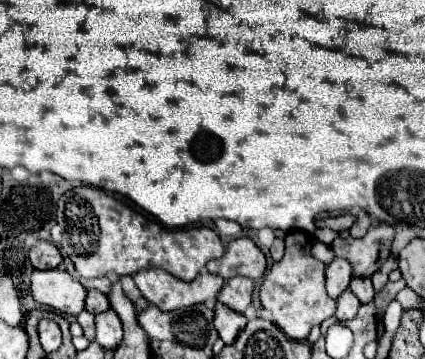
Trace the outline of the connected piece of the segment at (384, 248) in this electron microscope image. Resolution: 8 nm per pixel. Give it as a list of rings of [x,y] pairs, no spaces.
[[[374,220],[364,238],[336,238],[332,250],[352,264],[354,276],[372,276],[388,260],[392,238],[394,228]]]

